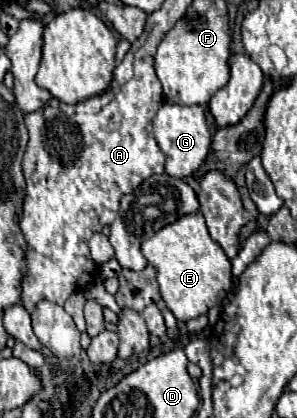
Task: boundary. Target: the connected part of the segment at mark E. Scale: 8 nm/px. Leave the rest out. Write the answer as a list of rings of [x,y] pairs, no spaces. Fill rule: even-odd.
[[[202,214],[182,216],[174,224],[164,226],[142,244],[146,260],[154,266],[160,284],[160,294],[172,314],[180,320],[192,320],[208,314],[210,308],[220,304],[232,290],[230,260],[224,250],[210,238]]]

